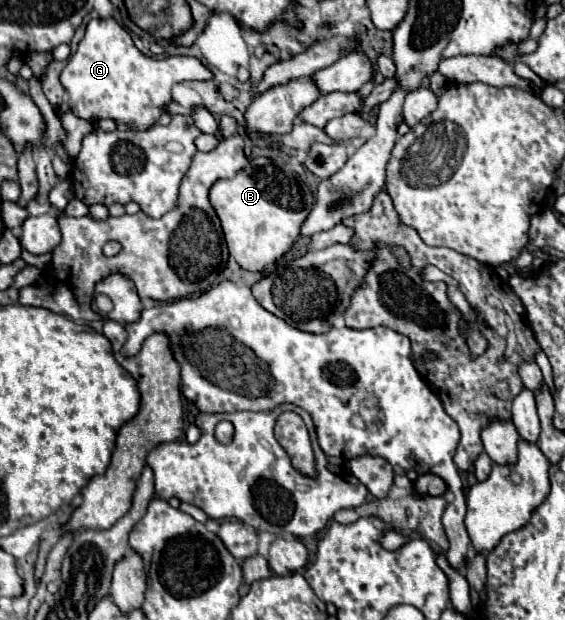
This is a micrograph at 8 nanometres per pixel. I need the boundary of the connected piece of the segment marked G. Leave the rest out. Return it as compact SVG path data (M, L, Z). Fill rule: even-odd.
M116 18L90 20L78 50L68 58L60 74L60 82L70 96L70 110L78 118L110 118L116 124L126 124L130 130L148 130L156 126L164 112L164 104L172 102L174 84L212 78L212 70L194 56L168 56L158 60L142 54Z

